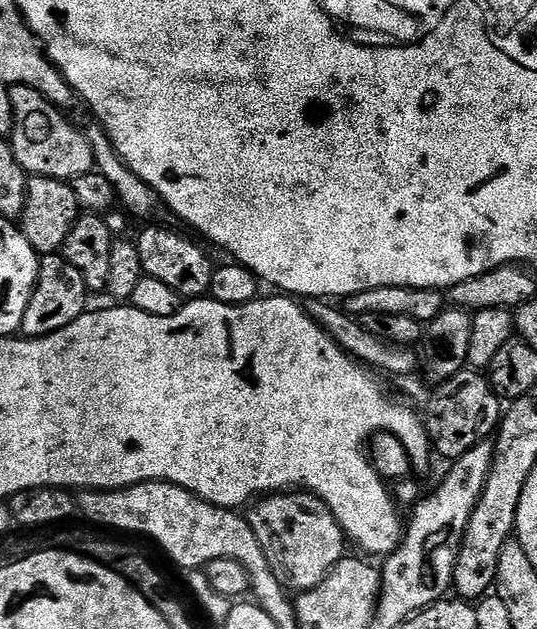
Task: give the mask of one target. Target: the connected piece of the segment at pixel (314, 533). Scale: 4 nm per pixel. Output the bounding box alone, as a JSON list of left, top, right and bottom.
[245,494,345,592]

